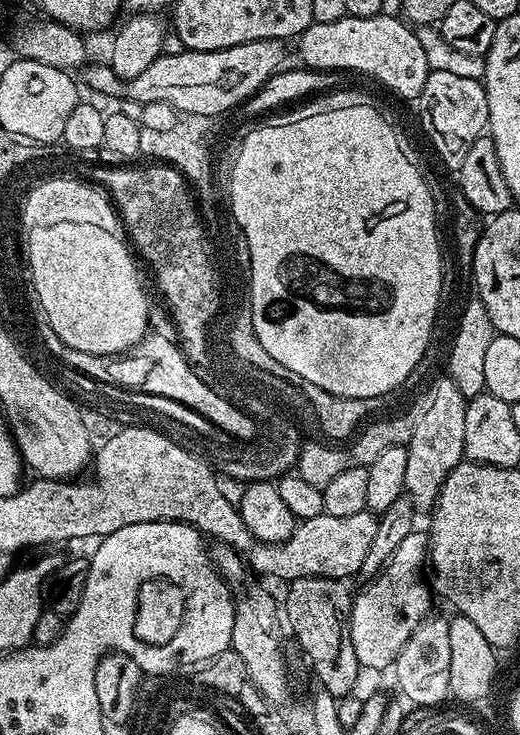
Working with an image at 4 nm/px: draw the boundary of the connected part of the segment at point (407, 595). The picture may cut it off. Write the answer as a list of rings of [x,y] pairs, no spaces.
[[[415,531],[407,534],[379,575],[366,583],[368,585],[361,592],[355,593],[348,625],[350,638],[354,642],[354,654],[358,654],[361,669],[391,669],[415,627],[429,617],[428,607],[432,604],[433,593],[430,588],[428,593],[427,586],[420,581],[420,571],[423,568],[425,571],[427,556],[427,535],[419,536]]]

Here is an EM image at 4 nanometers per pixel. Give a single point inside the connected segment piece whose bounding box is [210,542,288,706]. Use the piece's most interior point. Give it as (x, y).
(256, 639)

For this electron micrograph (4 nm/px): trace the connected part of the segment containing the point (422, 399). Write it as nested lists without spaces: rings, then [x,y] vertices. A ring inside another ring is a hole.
[[[441,376],[417,398],[413,408],[410,408],[414,427],[410,442],[406,445],[404,488],[417,513],[426,514],[435,508],[445,478],[463,461],[467,401],[468,398],[454,385],[452,379]]]

